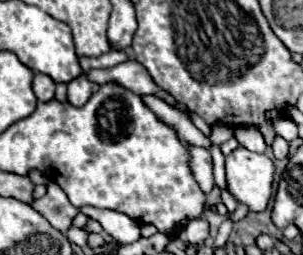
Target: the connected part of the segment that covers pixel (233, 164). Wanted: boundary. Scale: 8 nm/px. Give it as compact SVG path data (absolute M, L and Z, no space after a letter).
M237 147L231 155L225 159L225 177L227 177L227 191L243 205L249 207L249 211L261 213L265 211L271 193L273 193L273 161L263 153L253 153L245 147Z

